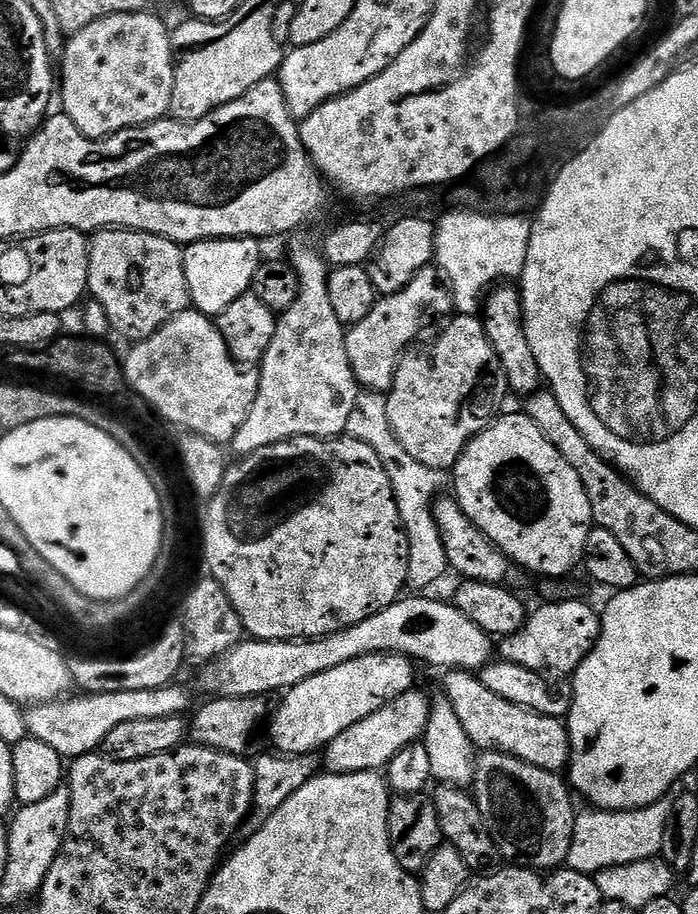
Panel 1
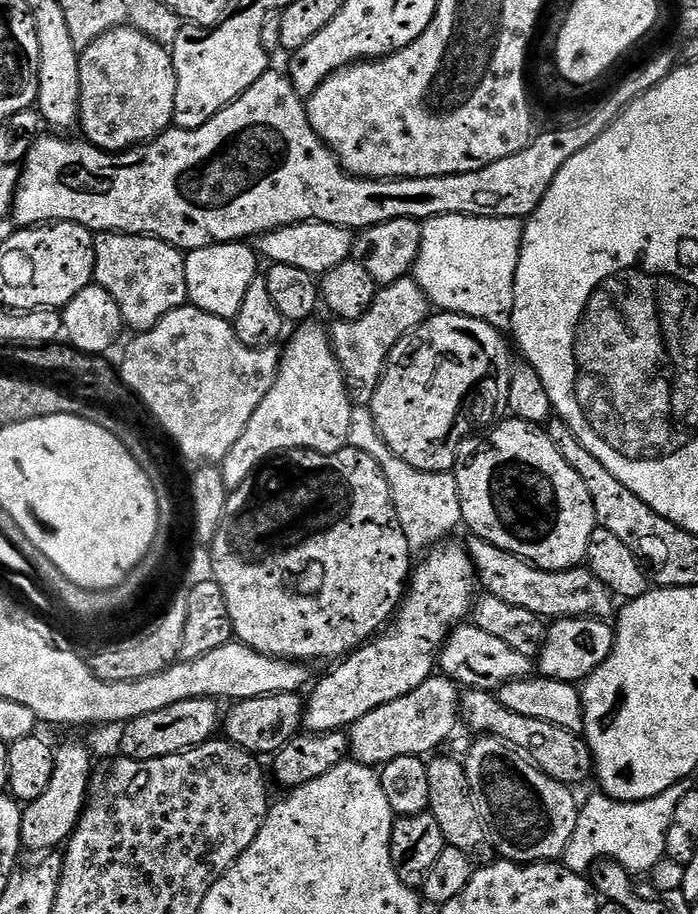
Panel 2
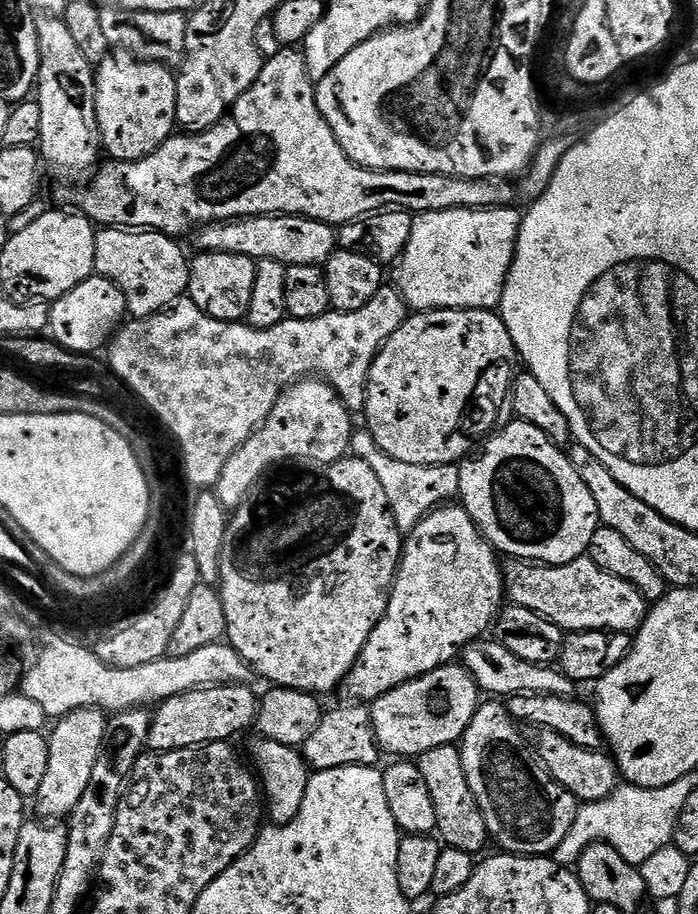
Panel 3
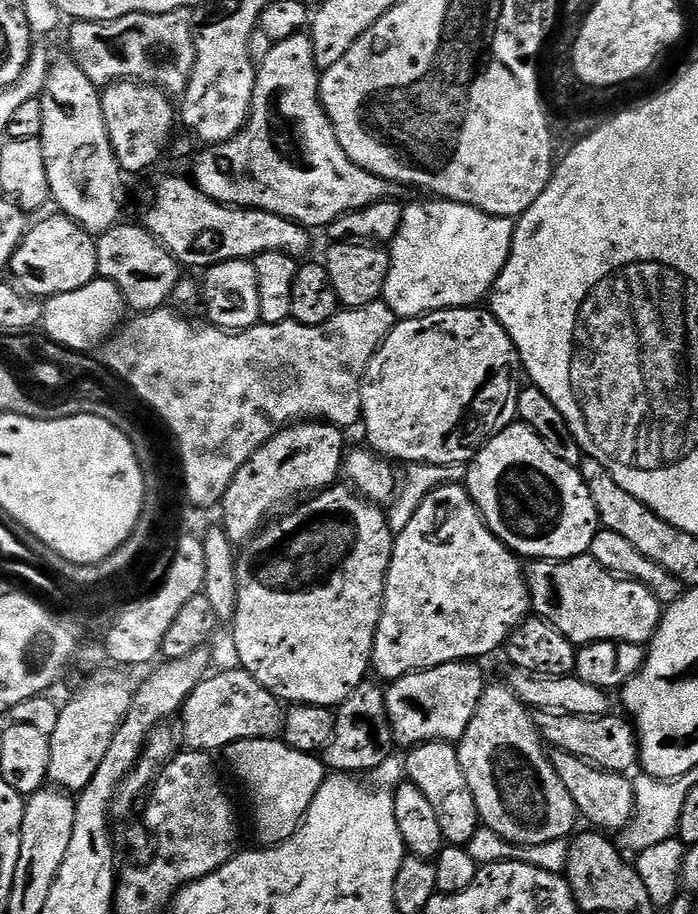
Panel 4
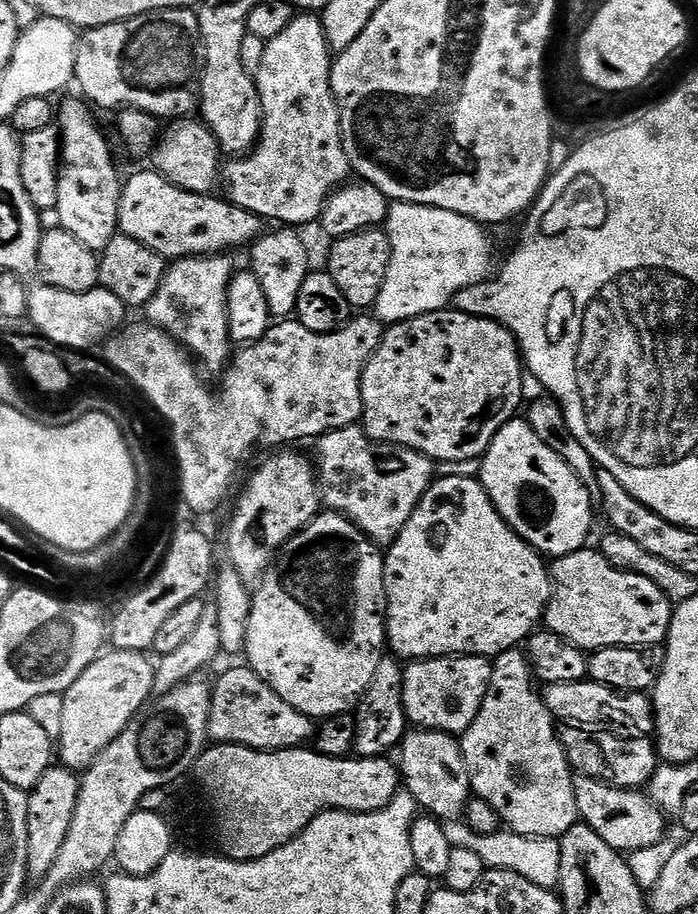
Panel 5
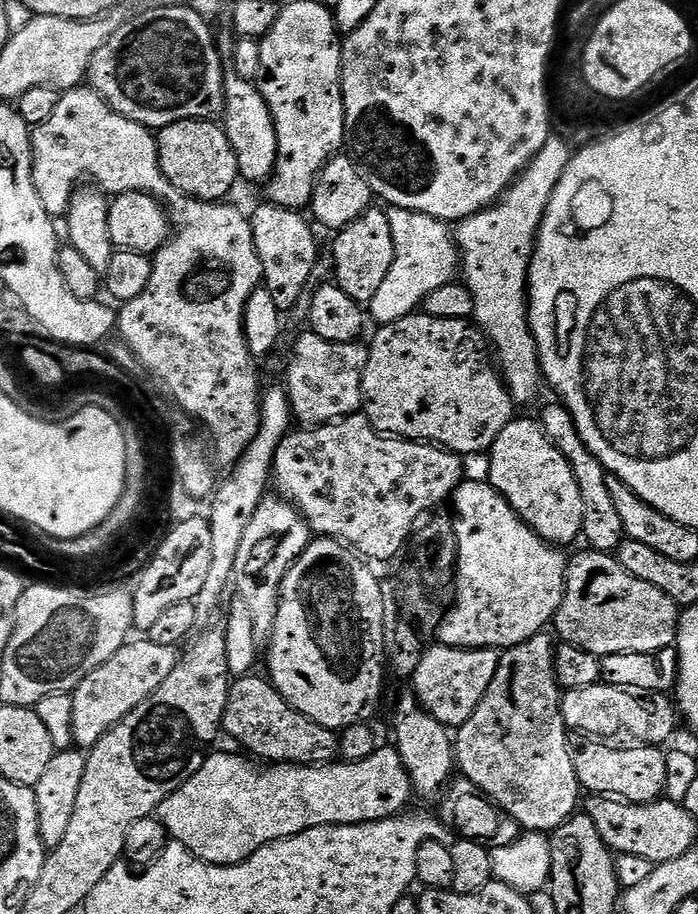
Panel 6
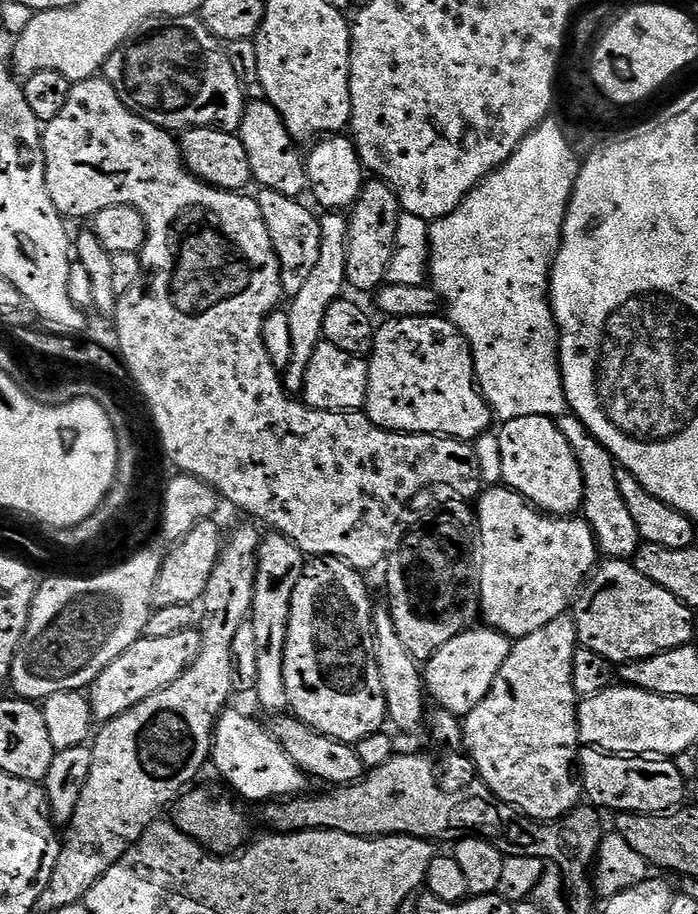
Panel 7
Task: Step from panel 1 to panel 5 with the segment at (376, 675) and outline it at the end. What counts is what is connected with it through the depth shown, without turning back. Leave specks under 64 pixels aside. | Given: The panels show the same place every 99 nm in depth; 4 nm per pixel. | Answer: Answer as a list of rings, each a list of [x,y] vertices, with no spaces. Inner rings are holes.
[[[475,475],[440,476],[433,479],[432,484],[426,490],[422,502],[410,514],[410,522],[402,526],[402,534],[398,534],[396,541],[387,545],[384,557],[384,589],[386,590],[386,602],[388,603],[388,614],[384,621],[386,633],[386,644],[391,655],[404,662],[415,662],[417,660],[430,660],[437,656],[486,656],[495,658],[503,652],[519,649],[527,641],[533,632],[541,627],[544,619],[544,611],[552,597],[552,573],[545,557],[541,556],[536,549],[531,548],[520,535],[494,510],[486,490],[480,485]]]

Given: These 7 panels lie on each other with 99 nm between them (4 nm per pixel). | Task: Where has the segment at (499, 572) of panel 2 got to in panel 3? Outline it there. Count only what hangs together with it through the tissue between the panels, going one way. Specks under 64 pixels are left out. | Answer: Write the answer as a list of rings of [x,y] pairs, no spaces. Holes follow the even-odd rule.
[[[587,554],[574,562],[565,564],[537,564],[527,560],[508,558],[503,561],[504,595],[534,614],[542,614],[554,622],[566,634],[574,632],[617,632],[635,633],[648,614],[649,601],[642,598],[630,582],[614,578],[606,570],[598,567]]]

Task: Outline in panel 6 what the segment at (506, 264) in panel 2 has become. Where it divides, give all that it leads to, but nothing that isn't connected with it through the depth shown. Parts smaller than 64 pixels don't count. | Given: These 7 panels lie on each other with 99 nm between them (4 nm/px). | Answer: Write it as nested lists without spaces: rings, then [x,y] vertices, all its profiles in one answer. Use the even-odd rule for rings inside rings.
[[[389,207],[387,213],[390,230],[394,233],[394,266],[390,266],[390,274],[386,274],[370,305],[371,319],[373,316],[380,326],[413,315],[423,305],[424,299],[438,290],[438,286],[453,283],[462,268],[456,237],[445,221],[405,208]]]

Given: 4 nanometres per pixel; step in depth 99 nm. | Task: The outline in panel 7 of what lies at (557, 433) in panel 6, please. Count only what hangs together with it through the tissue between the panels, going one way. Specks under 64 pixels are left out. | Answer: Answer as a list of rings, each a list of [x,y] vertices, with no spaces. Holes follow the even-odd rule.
[[[565,414],[555,417],[558,430],[562,430],[562,438],[570,444],[570,450],[574,450],[574,458],[578,462],[578,470],[582,474],[582,486],[584,487],[584,503],[582,505],[582,519],[588,523],[590,530],[596,539],[596,547],[601,557],[610,560],[631,561],[642,543],[638,534],[638,526],[634,526],[634,518],[630,518],[630,510],[618,494],[618,478],[616,477],[617,462],[586,430],[586,426],[577,416]]]

